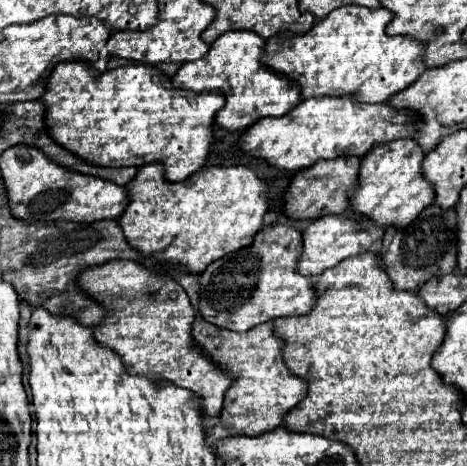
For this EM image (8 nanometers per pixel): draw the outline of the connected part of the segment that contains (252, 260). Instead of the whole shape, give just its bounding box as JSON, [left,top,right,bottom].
[200,225,318,331]

